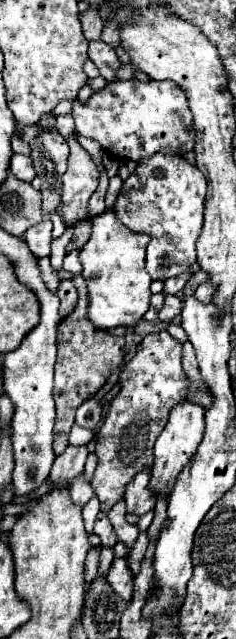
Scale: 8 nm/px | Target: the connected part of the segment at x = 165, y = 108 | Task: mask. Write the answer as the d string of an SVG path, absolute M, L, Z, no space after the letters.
M113 80L105 88L93 92L87 102L73 100L75 132L99 142L107 152L133 162L147 158L159 150L169 150L179 156L193 150L191 110L185 92L169 80L139 82L139 80Z

